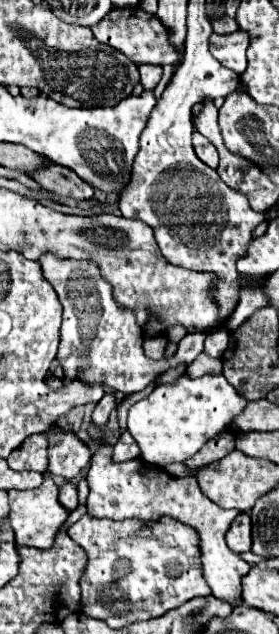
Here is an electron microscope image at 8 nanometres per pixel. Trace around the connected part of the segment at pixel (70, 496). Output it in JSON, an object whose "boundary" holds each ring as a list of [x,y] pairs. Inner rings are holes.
{"boundary":[[[64,482],[60,486],[60,502],[68,510],[74,510],[78,506],[78,488],[74,482]]]}

